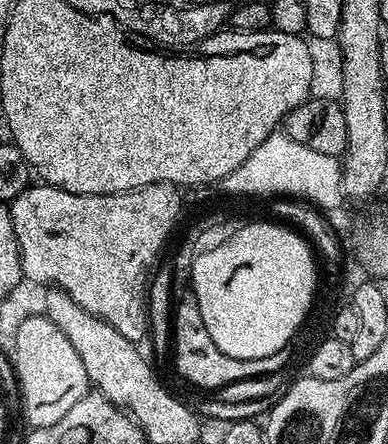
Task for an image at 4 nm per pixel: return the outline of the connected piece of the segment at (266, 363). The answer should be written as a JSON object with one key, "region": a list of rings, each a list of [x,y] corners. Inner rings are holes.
{"region":[[[175,310],[172,315],[173,362],[177,365],[178,376],[183,381],[198,386],[201,390],[216,392],[222,390],[227,384],[235,384],[239,380],[248,378],[261,378],[264,374],[275,374],[284,371],[290,365],[290,362],[285,359],[285,354],[280,354],[280,352],[275,352],[277,358],[263,356],[255,360],[227,356],[227,352],[211,346],[211,344],[215,344],[215,340],[211,340],[211,336],[207,336],[207,332],[203,332],[205,325],[203,322],[199,322],[199,316],[185,318],[183,314],[185,314],[183,310]]]}

